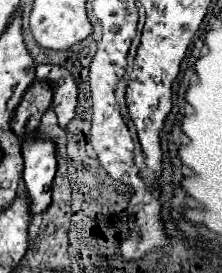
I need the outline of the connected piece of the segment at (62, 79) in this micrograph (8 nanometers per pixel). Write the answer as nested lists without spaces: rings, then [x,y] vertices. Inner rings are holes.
[[[40,64],[40,66],[36,66],[36,80],[50,84],[50,88],[54,92],[50,108],[56,112],[60,128],[66,128],[66,124],[74,118],[76,96],[78,96],[76,82],[74,82],[72,74],[62,66]]]

